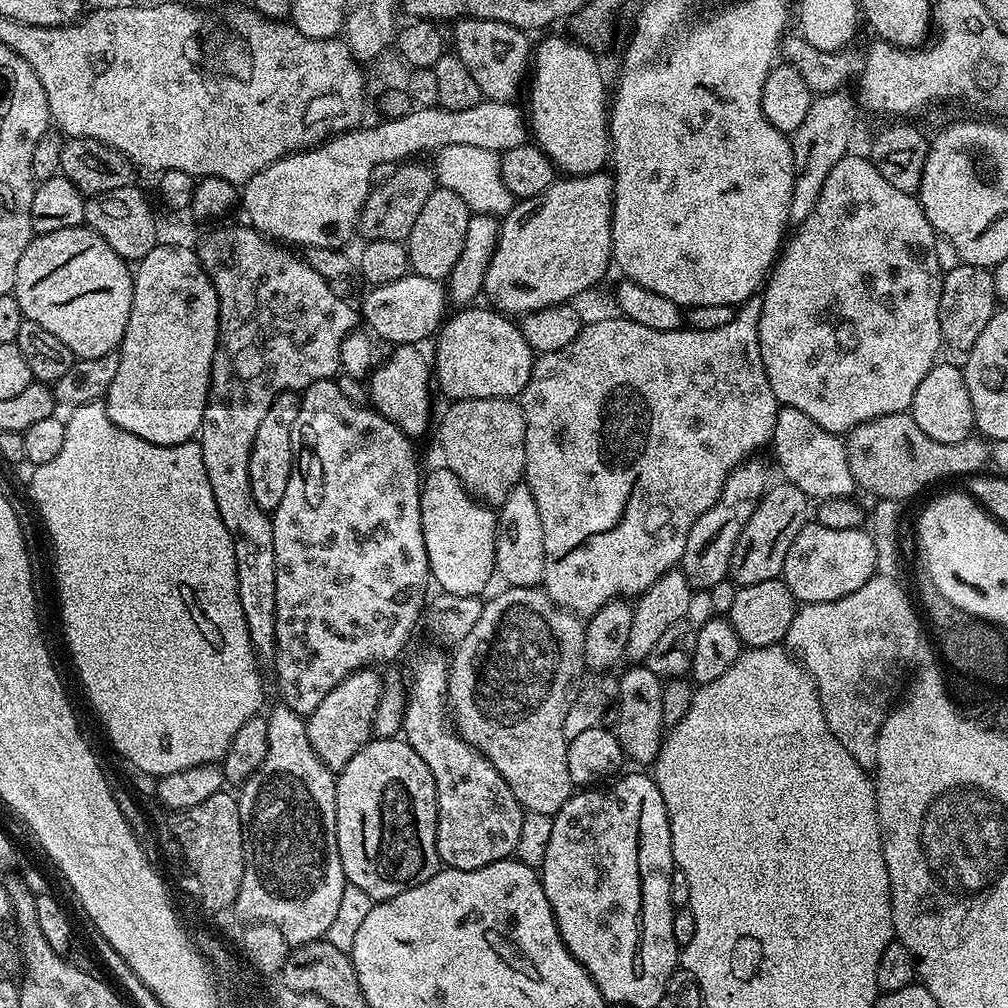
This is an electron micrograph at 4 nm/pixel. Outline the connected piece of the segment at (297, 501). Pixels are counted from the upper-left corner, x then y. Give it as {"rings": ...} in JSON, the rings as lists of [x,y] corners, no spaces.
{"rings":[[[335,379],[319,380],[309,388],[303,389],[300,396],[300,413],[298,422],[294,422],[292,449],[296,452],[296,462],[292,469],[292,477],[286,486],[286,494],[282,502],[278,502],[275,512],[271,513],[274,526],[274,562],[276,563],[276,684],[280,687],[279,699],[292,712],[307,717],[318,710],[322,698],[334,690],[340,682],[360,668],[372,668],[384,664],[387,660],[396,660],[404,652],[404,647],[412,640],[416,632],[416,623],[421,623],[422,613],[426,608],[426,597],[429,595],[430,573],[428,571],[428,555],[426,542],[422,538],[422,522],[420,521],[420,485],[422,471],[416,461],[416,452],[412,449],[413,441],[394,422],[371,407],[359,408],[342,389],[336,385]]]}

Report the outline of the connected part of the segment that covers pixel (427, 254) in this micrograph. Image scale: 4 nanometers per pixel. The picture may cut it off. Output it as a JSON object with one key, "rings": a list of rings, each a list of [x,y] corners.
{"rings":[[[438,186],[430,198],[426,198],[426,206],[422,206],[422,214],[418,214],[414,230],[410,230],[406,241],[408,263],[415,275],[447,281],[450,270],[454,270],[454,262],[458,262],[458,254],[464,249],[469,215],[466,202],[462,202],[454,190]]]}

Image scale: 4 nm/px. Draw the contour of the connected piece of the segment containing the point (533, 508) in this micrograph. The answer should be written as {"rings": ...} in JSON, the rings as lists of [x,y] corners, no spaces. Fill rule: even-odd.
{"rings":[[[521,482],[513,488],[510,495],[508,495],[508,501],[499,505],[498,515],[496,518],[496,576],[499,579],[504,579],[503,582],[510,588],[534,588],[544,583],[544,571],[546,570],[546,546],[544,545],[544,539],[542,538],[542,518],[538,514],[538,502],[534,502],[534,494],[529,490],[527,484]]]}

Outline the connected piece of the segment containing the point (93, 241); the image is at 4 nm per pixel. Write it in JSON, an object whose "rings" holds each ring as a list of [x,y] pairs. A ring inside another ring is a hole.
{"rings":[[[87,226],[33,235],[18,258],[14,295],[25,320],[38,322],[70,346],[73,357],[89,360],[116,352],[132,309],[133,269]]]}

